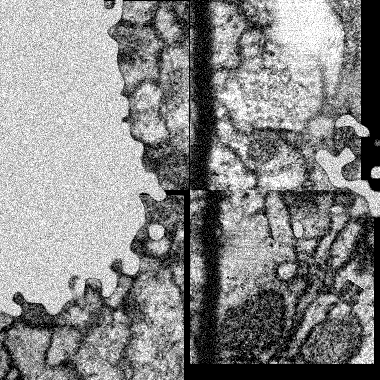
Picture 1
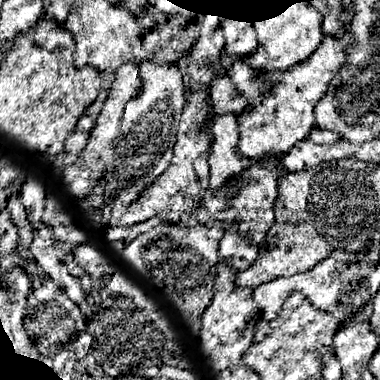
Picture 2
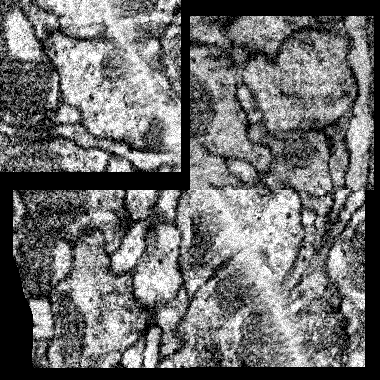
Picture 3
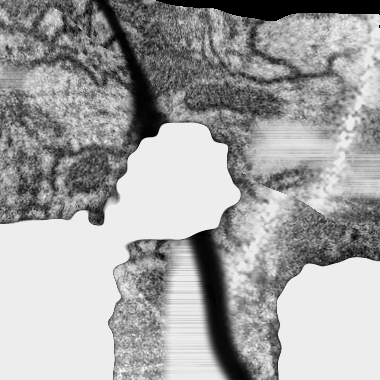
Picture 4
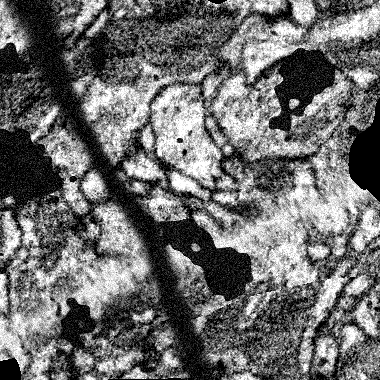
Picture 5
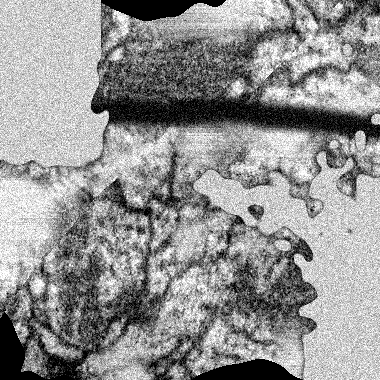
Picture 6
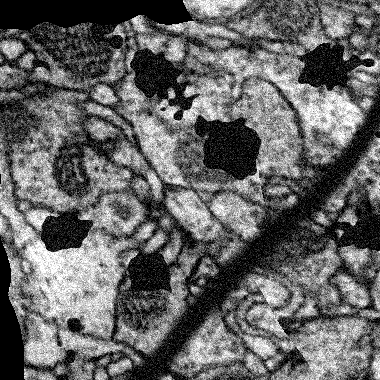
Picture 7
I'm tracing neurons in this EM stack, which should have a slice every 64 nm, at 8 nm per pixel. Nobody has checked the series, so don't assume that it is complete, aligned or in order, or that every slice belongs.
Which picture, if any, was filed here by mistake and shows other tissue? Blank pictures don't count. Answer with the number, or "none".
7

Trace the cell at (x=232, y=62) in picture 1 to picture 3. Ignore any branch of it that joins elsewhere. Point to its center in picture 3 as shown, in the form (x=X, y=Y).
(x=266, y=23)

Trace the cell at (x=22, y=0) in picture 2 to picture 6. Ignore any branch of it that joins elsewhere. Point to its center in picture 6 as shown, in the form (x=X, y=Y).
(x=306, y=25)

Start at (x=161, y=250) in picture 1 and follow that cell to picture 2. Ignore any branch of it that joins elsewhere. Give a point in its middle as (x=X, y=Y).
(x=236, y=246)

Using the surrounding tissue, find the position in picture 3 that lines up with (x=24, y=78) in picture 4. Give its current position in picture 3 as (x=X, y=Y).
(x=353, y=50)

